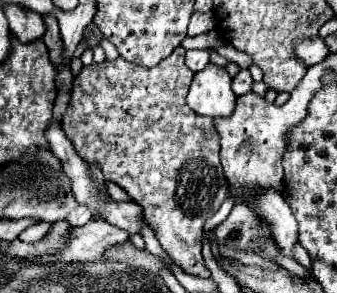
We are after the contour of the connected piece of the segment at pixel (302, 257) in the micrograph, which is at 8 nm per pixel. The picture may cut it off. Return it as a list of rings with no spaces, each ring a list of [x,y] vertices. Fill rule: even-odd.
[[[299,243],[294,245],[293,252],[293,259],[301,264],[307,270],[311,270],[311,259],[308,255],[308,252],[301,246]]]

